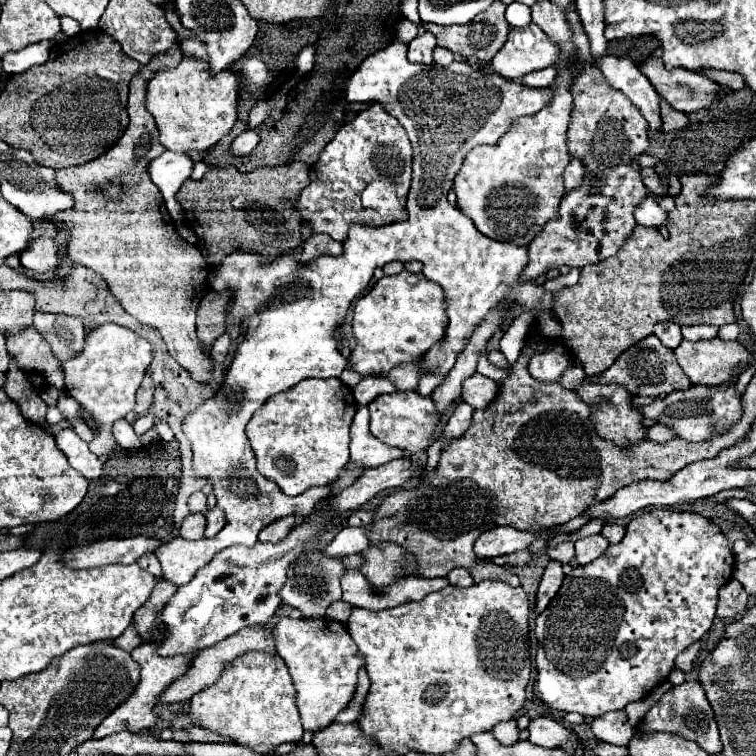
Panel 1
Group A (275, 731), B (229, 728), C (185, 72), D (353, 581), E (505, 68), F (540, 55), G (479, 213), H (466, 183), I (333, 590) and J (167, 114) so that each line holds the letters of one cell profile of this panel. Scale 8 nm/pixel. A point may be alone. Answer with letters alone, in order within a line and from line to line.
A B
C J
D
E F
G H
I

